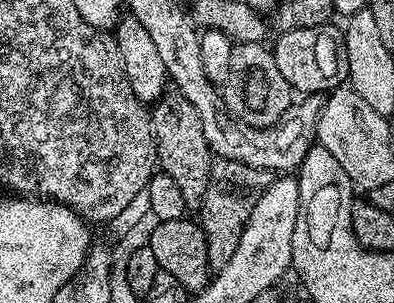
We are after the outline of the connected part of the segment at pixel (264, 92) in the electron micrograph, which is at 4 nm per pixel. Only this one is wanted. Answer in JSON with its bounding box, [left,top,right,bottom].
[220,43,292,127]

